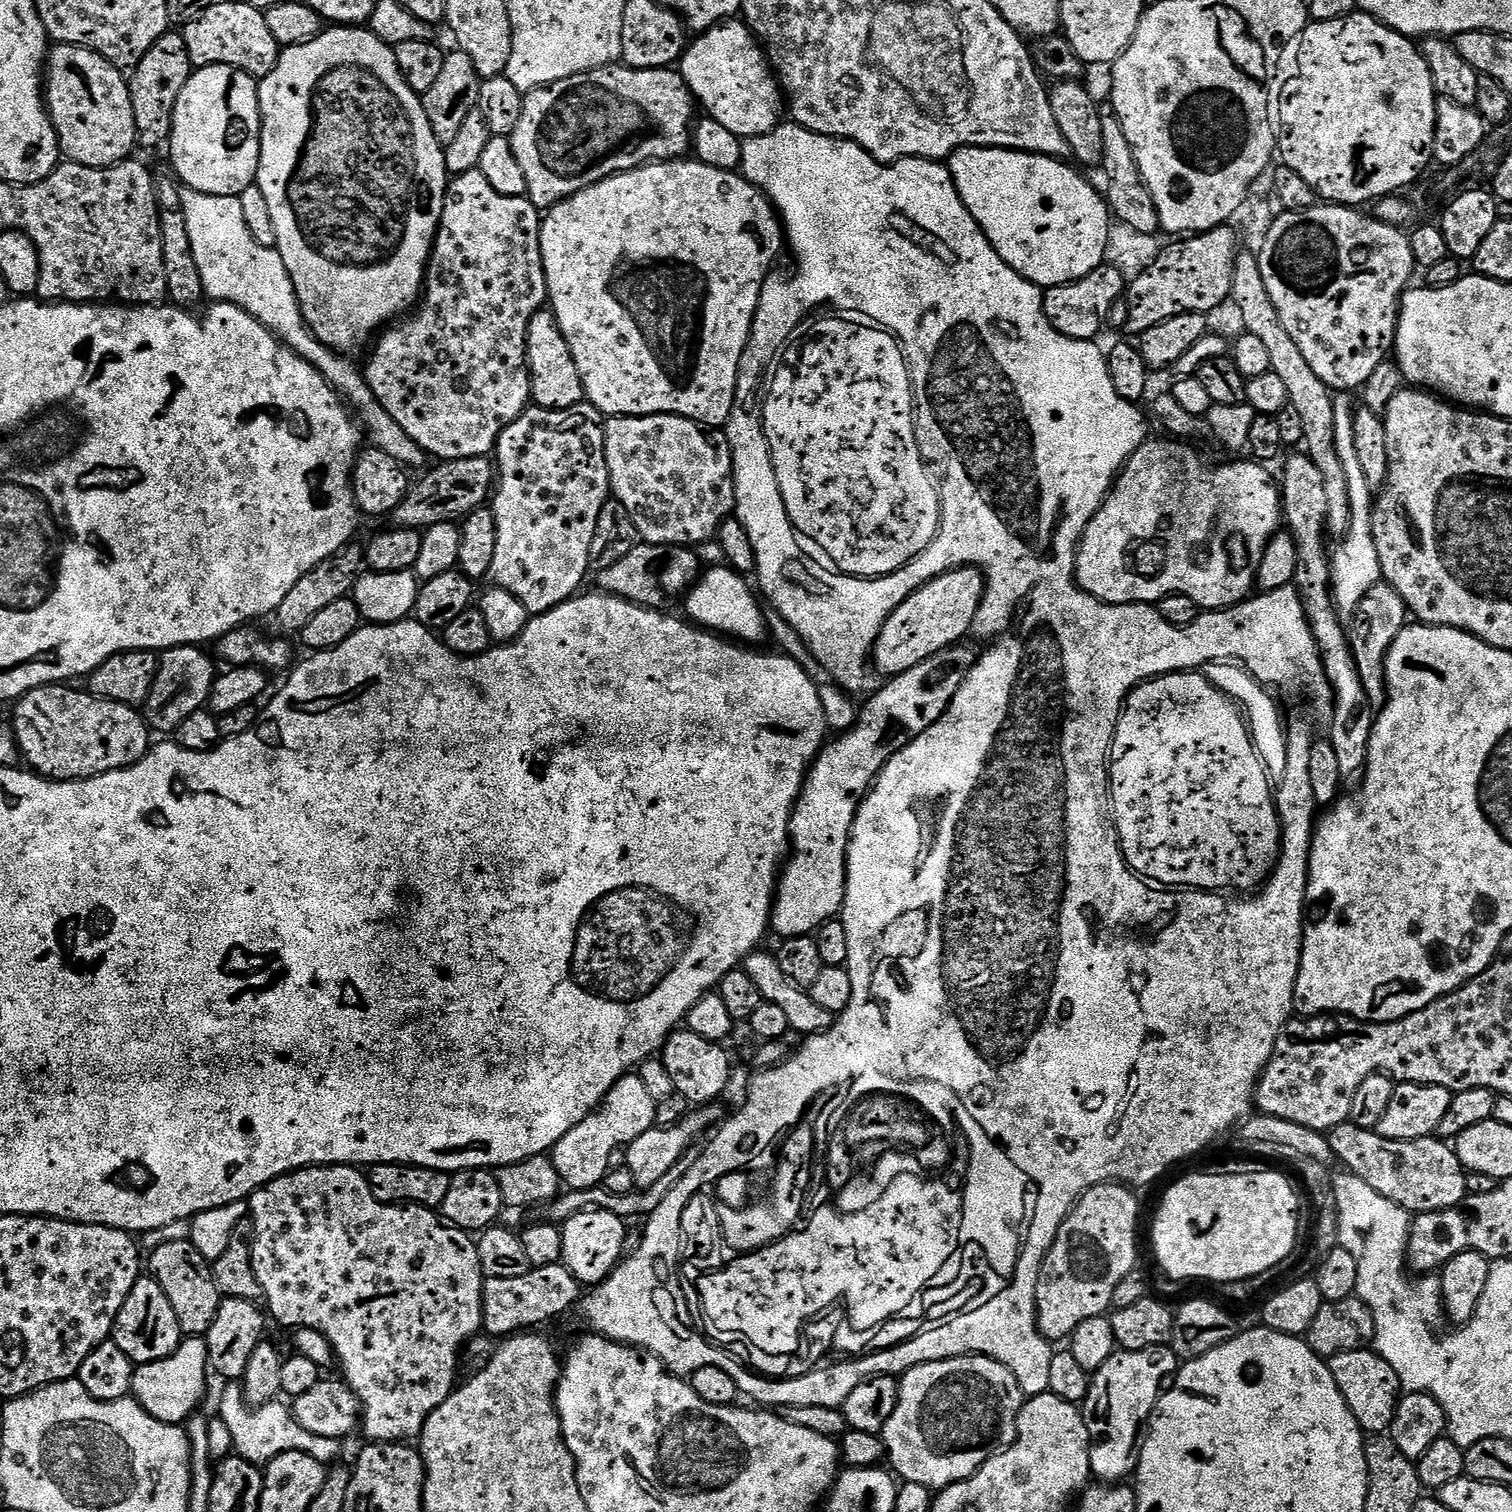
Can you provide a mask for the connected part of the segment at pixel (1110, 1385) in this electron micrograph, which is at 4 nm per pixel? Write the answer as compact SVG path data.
M1171 1346L1129 1352L1117 1350L1091 1377L1082 1411L1092 1443L1092 1476L1097 1481L1119 1484L1135 1477L1136 1468L1140 1464L1140 1446L1146 1425L1152 1419L1152 1412L1160 1401L1166 1381L1177 1368L1178 1357Z

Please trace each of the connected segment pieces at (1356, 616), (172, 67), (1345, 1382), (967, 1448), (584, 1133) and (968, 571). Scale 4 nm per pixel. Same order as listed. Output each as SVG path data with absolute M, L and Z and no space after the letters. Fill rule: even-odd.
M1387 582L1375 584L1362 598L1356 611L1350 616L1350 639L1354 662L1358 666L1358 678L1362 678L1362 690L1366 690L1373 709L1383 708L1388 699L1386 682L1386 658L1394 638L1409 623L1410 613L1404 599ZM1352 620L1352 624L1351 624Z
M175 31L164 32L162 38L158 38L150 50L146 50L146 58L142 58L142 62L138 62L138 66L130 73L136 134L143 147L145 144L152 148L163 140L164 143L171 141L174 106L178 102L178 94L182 94L182 86L186 86L194 71L183 35Z
M1371 1347L1350 1350L1346 1354L1334 1354L1327 1361L1330 1374L1334 1374L1334 1382L1338 1382L1338 1390L1342 1390L1342 1398L1346 1398L1346 1406L1360 1423L1365 1434L1384 1434L1394 1422L1396 1407L1402 1395L1400 1379L1394 1374L1390 1362L1382 1358Z
M959 1356L942 1362L926 1362L903 1373L899 1382L898 1406L894 1406L890 1422L886 1422L882 1439L887 1459L892 1459L891 1471L901 1481L918 1482L933 1490L949 1488L960 1480L970 1479L990 1457L997 1456L1016 1440L1018 1418L1026 1397L1012 1371L1002 1366L1002 1362L989 1356Z
M626 1074L623 1076L612 1087L610 1094L606 1094L606 1098L599 1108L591 1112L585 1120L578 1122L578 1126L574 1126L574 1130L570 1130L570 1134L566 1134L552 1147L550 1157L554 1170L560 1176L561 1185L573 1192L586 1192L589 1188L601 1187L605 1176L608 1175L613 1167L612 1155L619 1148L620 1151L627 1149L628 1145L634 1142L634 1138L642 1138L642 1134L646 1134L654 1127L656 1123L656 1102L654 1098L650 1098L646 1085L642 1083L642 1078L639 1074Z
M975 566L956 568L953 572L935 576L930 583L924 584L914 594L910 594L910 598L906 598L906 602L902 602L902 606L898 606L889 614L870 653L870 660L874 668L877 668L884 678L891 678L906 670L914 670L914 666L918 666L918 662L926 662L926 658L951 648L953 644L961 643L967 637L964 635L973 631L978 606L985 594L984 574Z

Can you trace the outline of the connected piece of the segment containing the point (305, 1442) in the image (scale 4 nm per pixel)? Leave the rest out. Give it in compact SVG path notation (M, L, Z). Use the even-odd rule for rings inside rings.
M229 1383L220 1398L220 1412L218 1418L229 1427L230 1436L234 1439L233 1451L257 1466L266 1466L270 1461L282 1453L300 1452L314 1458L319 1464L335 1463L342 1454L341 1441L321 1438L297 1426L291 1409L275 1400L268 1404L253 1406L244 1396L243 1387L237 1383Z

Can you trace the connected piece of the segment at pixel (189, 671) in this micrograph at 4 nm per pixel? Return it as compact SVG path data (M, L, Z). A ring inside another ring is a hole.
M180 644L177 648L166 648L159 653L154 686L142 709L142 715L153 733L174 734L178 726L190 718L190 714L201 711L207 705L218 668L212 665L213 657L208 657L204 651L203 647L194 644Z

